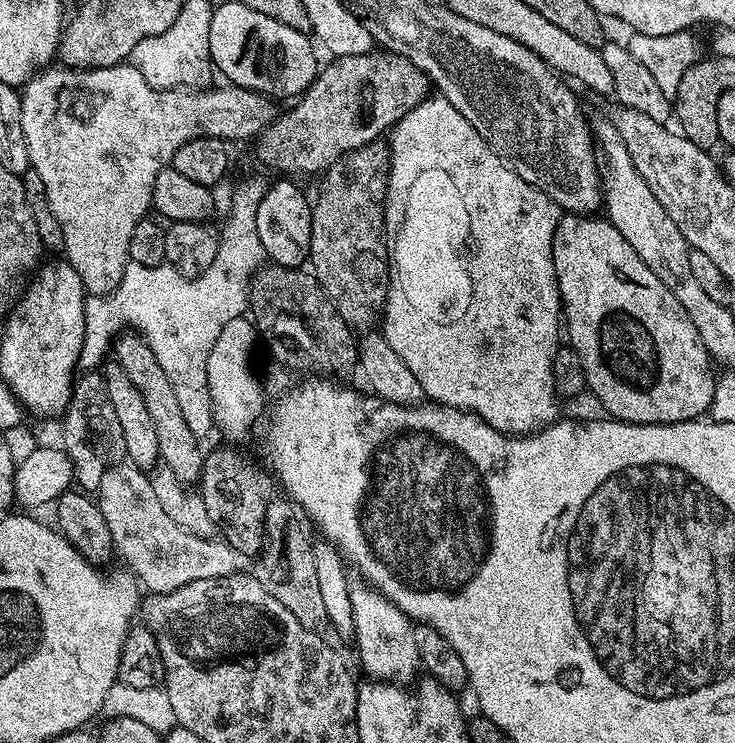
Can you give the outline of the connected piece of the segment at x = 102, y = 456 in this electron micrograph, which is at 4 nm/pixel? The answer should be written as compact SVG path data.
M84 370L75 377L72 397L62 413L63 420L65 443L62 449L73 464L75 483L84 490L99 489L102 474L125 459L122 426L118 426L118 418L114 418L114 406L110 406L104 377L99 371Z

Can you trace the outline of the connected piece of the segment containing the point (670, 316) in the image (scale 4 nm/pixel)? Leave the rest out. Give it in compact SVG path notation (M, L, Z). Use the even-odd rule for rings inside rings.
M564 214L560 217L560 225L556 228L554 242L552 243L552 261L556 271L556 281L560 287L560 303L562 305L562 320L566 325L567 343L578 354L584 371L584 383L587 391L596 395L596 400L605 408L607 415L614 420L622 420L625 424L677 424L687 420L699 420L711 409L714 390L716 389L717 373L712 372L714 361L709 356L706 346L702 346L702 338L698 338L698 330L694 330L694 322L690 322L690 314L678 306L678 298L662 286L658 274L638 258L638 250L618 234L618 230L607 219L599 215Z

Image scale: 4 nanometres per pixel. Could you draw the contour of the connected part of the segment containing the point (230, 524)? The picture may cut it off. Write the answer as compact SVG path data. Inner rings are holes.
M228 447L232 448L216 448L205 455L198 491L224 543L241 557L255 557L264 547L264 518L273 481L265 469L264 473L246 453L236 449L239 447Z

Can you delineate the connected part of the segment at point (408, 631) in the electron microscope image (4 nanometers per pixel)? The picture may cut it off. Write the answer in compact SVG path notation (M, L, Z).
M371 586L352 588L350 602L354 610L354 641L360 664L369 681L408 686L421 671L418 645L414 643L414 624L384 595Z

